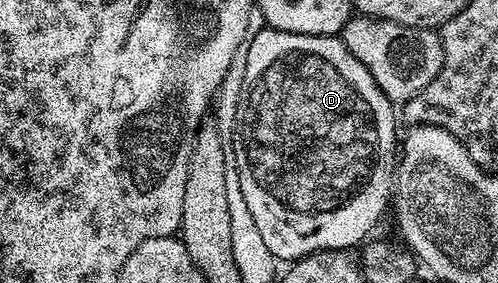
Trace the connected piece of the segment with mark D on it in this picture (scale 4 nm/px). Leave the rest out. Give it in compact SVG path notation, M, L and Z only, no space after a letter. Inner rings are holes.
M266 26L264 30L265 31L259 32L257 36L254 34L252 38L248 40L247 46L243 51L243 59L245 55L245 72L241 75L241 96L237 99L237 124L233 127L233 143L231 139L231 162L237 167L237 172L239 173L239 185L243 189L243 201L247 201L247 209L251 209L251 218L255 220L255 229L259 229L259 233L263 236L263 241L266 243L267 249L271 249L271 253L278 261L285 261L285 259L289 259L288 261L296 261L316 251L343 251L346 249L353 249L356 243L358 243L358 245L364 244L366 240L370 238L369 230L380 221L381 214L383 214L384 211L386 214L387 208L391 203L393 176L395 174L395 152L399 147L397 119L393 116L393 111L395 111L394 104L390 103L389 98L383 93L383 89L379 89L379 85L375 85L375 77L372 73L370 73L358 59L351 57L347 45L343 45L343 41L340 37L336 35L292 35L286 31L276 31L274 27L271 26Z

